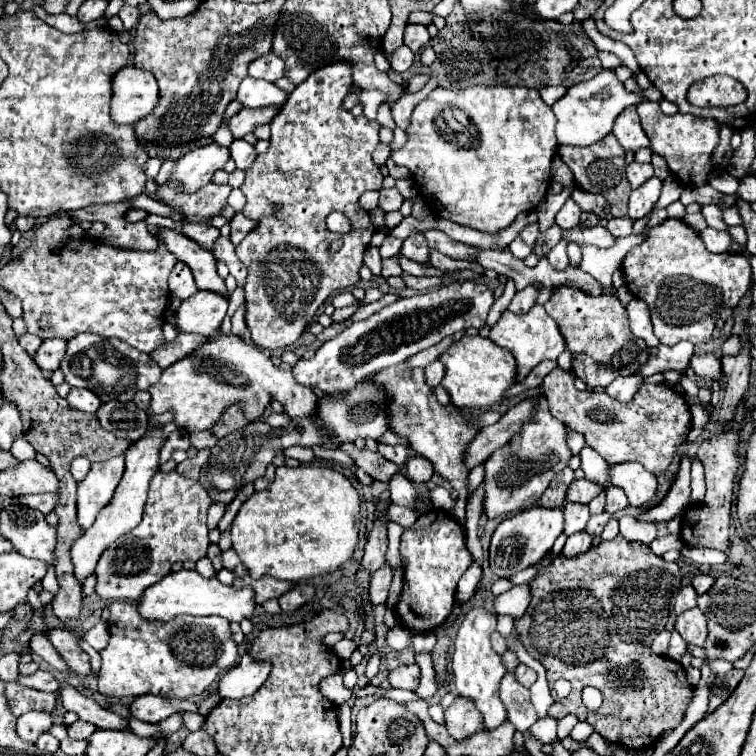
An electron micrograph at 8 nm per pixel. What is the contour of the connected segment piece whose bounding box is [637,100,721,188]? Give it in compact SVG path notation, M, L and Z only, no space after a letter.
M643 100L637 106L639 118L641 118L641 126L647 134L647 138L651 140L651 152L659 154L661 158L665 158L669 170L689 188L701 188L707 184L709 174L713 172L713 150L719 144L719 131L721 124L717 120L711 118L697 118L691 114L673 114L673 116L665 116L659 108L659 102L651 102L651 100Z

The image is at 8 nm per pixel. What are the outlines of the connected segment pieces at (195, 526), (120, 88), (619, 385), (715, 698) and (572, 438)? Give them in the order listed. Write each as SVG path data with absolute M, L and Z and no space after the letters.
M177 470L157 472L151 480L149 498L145 504L143 520L137 528L125 534L115 548L107 548L97 562L95 594L103 600L129 600L137 602L145 588L163 580L175 562L197 562L207 554L207 508L211 498L205 488L191 478L181 476Z
M127 66L115 74L111 118L117 124L137 124L153 112L155 102L159 102L159 88L151 72Z
M631 374L631 376L625 376L625 378L615 378L605 388L605 394L611 396L613 400L619 400L619 402L631 402L633 396L635 396L635 392L643 384L643 380L645 378L641 374Z
M733 668L731 672L713 678L713 682L709 684L709 692L711 692L711 696L709 696L709 710L711 710L711 712L713 712L715 708L719 708L719 706L731 696L731 692L733 692L733 690L737 688L737 684L741 682L743 674L745 674L743 670Z
M573 430L567 432L567 446L569 446L569 450L571 450L573 454L579 454L581 448L583 448L583 444L585 444L583 436L579 436L579 434L573 432Z

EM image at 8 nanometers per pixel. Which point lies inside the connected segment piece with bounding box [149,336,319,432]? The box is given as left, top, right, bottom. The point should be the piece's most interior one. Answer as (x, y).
(227, 369)

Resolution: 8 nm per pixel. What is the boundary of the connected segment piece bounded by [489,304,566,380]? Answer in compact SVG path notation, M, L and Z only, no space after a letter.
M535 304L527 314L521 314L521 316L505 310L501 314L499 322L491 328L489 338L495 344L511 350L511 354L515 356L517 366L519 366L517 368L519 370L517 372L517 380L523 380L539 362L543 362L543 360L557 360L561 352L566 348L565 340L563 340L563 336L559 332L555 320L545 312L543 304Z

